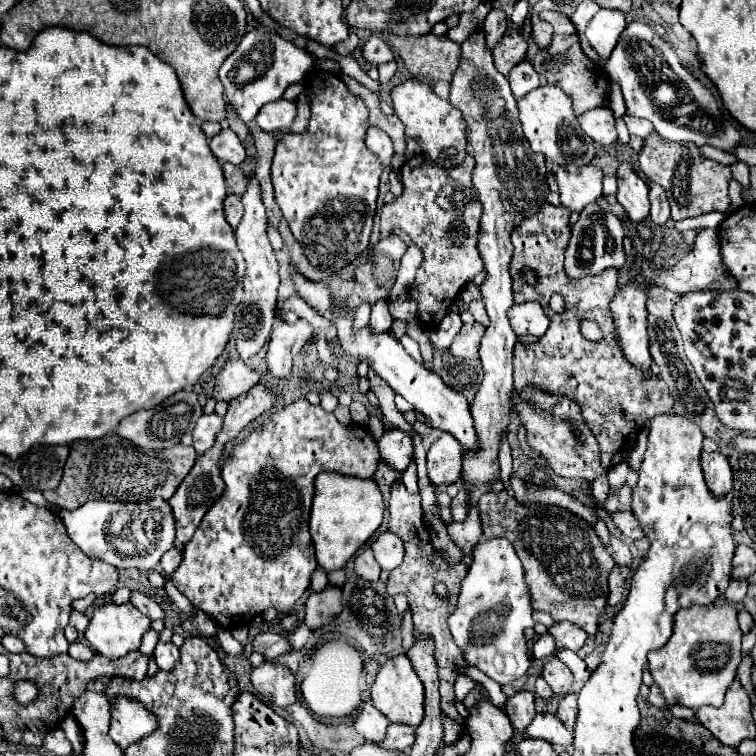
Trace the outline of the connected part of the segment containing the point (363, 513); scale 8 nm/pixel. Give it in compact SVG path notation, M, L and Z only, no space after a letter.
M322 472L316 478L316 492L310 516L310 534L316 548L316 560L326 572L344 568L356 550L380 528L384 500L378 484L370 478L344 476L340 472Z

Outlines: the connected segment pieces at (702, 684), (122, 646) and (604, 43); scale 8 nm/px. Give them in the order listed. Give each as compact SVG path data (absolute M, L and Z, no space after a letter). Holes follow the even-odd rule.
M732 604L716 606L694 606L678 612L674 622L674 634L662 648L650 652L648 668L654 682L660 686L668 706L680 704L692 710L700 706L720 706L728 686L736 678L740 664L740 642L742 630L738 626L738 610ZM698 644L698 668L692 658L694 646Z
M106 602L98 608L94 608L92 618L90 618L90 626L84 632L84 638L88 640L90 648L116 660L126 656L132 650L140 648L140 638L144 632L150 630L150 618L146 618L140 610L136 610L130 602L126 604L114 604L114 602Z
M602 8L588 24L584 36L588 38L590 46L598 52L602 60L596 60L598 64L606 64L610 58L610 52L614 50L622 30L626 28L626 14L618 10Z

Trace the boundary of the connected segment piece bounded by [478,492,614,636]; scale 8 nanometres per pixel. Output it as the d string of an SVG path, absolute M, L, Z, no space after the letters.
M500 492L482 494L478 498L478 512L486 536L502 536L514 546L524 564L534 610L550 612L554 620L572 622L590 636L596 634L598 616L606 608L608 574L614 566L614 558L594 528L558 506L520 504L510 492L504 492L504 500Z

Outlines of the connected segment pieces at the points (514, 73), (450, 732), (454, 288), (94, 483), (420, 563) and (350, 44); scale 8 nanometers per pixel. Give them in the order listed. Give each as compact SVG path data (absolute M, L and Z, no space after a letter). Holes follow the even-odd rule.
M522 60L520 64L516 64L510 70L508 80L510 80L510 86L512 86L514 98L522 98L524 94L528 94L530 90L540 86L540 76L528 60Z
M444 716L444 744L446 746L454 746L460 740L462 730L464 730L464 726L460 722Z
M422 154L408 158L400 168L404 194L384 206L380 212L382 230L390 232L394 226L398 226L422 250L424 260L416 272L416 282L410 296L418 304L418 320L430 320L424 322L427 328L441 322L464 284L472 282L484 266L476 248L482 204L478 202L478 192L472 184L472 168L472 154L466 154L462 164L450 170L436 166L426 156L422 158Z
M114 432L92 442L78 440L70 448L64 476L56 488L58 496L46 496L46 500L66 510L76 510L88 500L142 502L158 496L168 500L194 466L194 460L196 450L192 446L176 444L166 450L148 450L122 440Z
M396 482L390 490L390 530L396 536L402 538L406 552L404 552L402 564L390 572L390 578L386 582L388 594L390 596L396 596L396 594L406 594L408 596L416 636L420 636L422 632L430 632L430 636L434 636L434 642L436 642L436 648L438 648L438 652L436 652L438 668L440 668L440 672L448 672L448 682L450 682L450 678L456 676L454 664L466 666L466 660L462 660L462 652L460 652L460 648L456 646L456 642L450 634L446 618L450 616L450 612L454 610L454 606L458 602L460 582L464 580L464 576L468 572L468 566L466 564L450 566L444 558L440 558L434 544L430 542L430 530L426 528L426 524L422 520L420 494L410 494L402 482ZM438 582L444 582L448 586L448 590L450 590L448 602L442 602L442 600L436 598L434 584L438 584Z
M350 28L350 34L348 34L348 38L346 40L342 40L342 42L338 42L336 46L334 46L334 52L336 54L340 54L340 56L350 56L352 52L354 52L354 48L358 46L358 36L354 34L354 30Z

